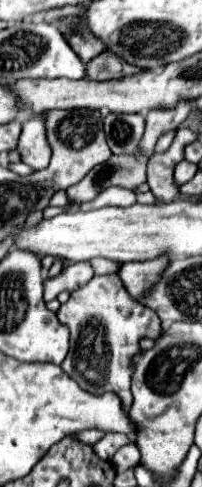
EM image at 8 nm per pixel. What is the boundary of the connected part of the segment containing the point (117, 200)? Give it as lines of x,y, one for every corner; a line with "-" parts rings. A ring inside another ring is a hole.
114,186
110,190
104,190
102,194
98,194
98,198
94,198
92,202
84,202
78,206
78,210
96,210
102,206
132,206
136,204
136,196
132,190

